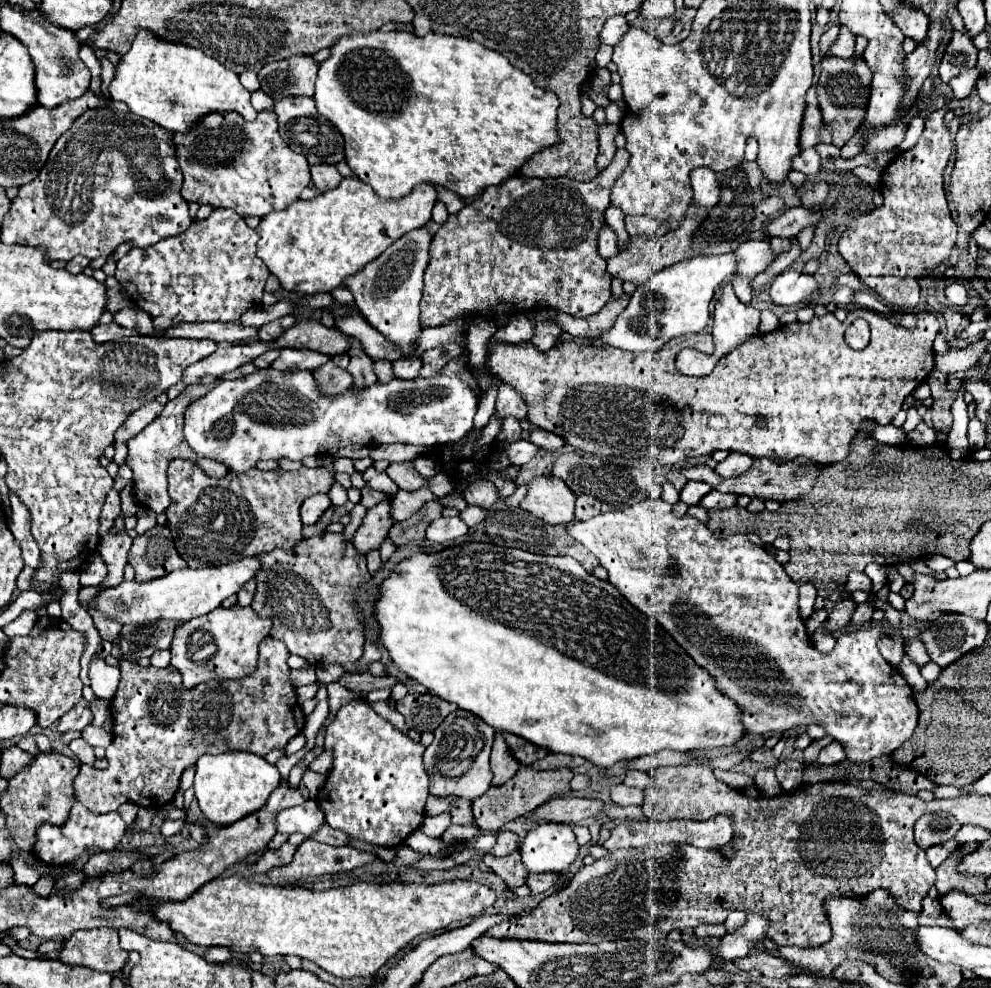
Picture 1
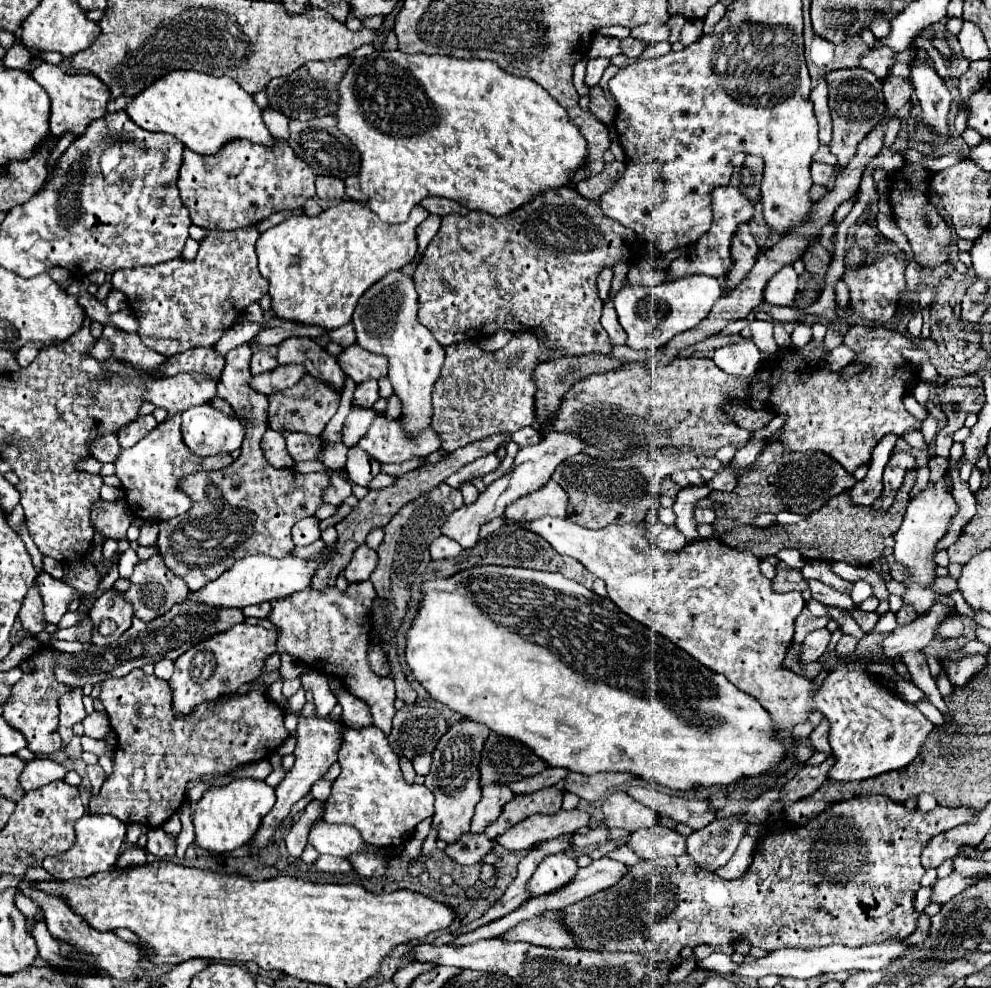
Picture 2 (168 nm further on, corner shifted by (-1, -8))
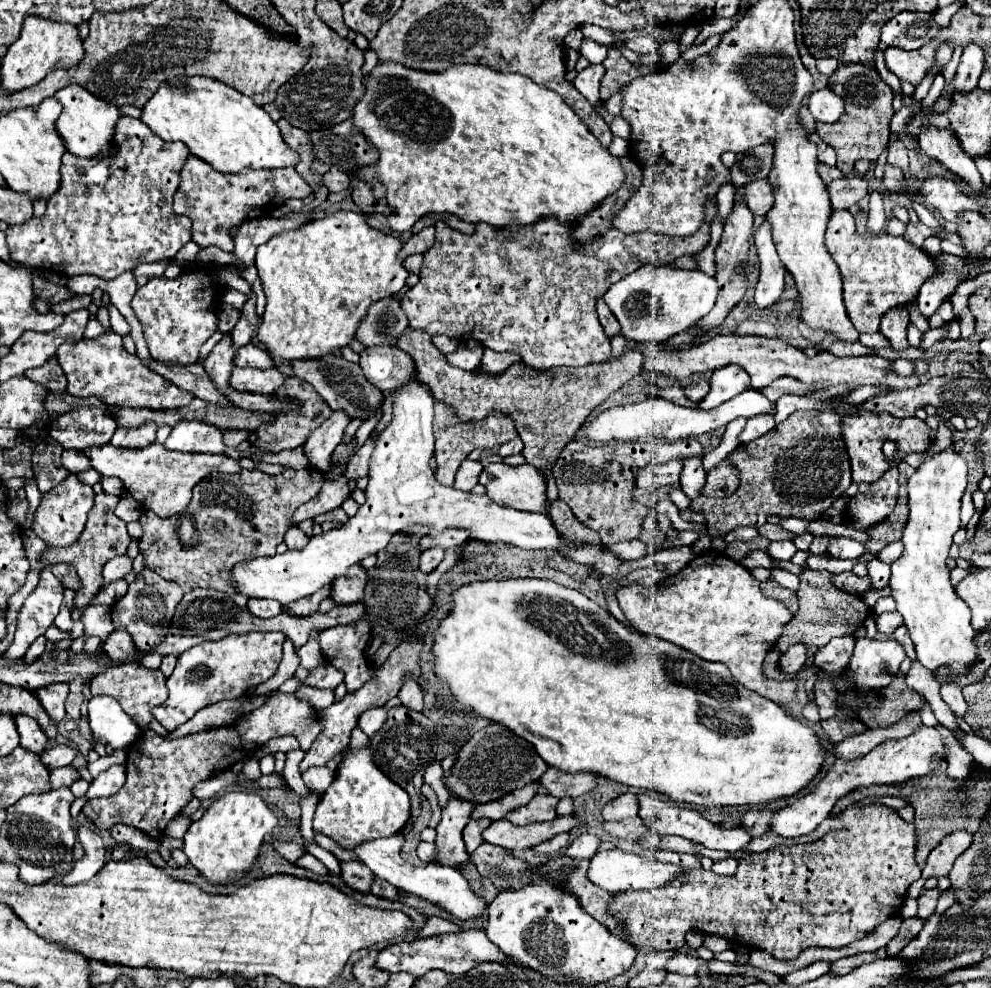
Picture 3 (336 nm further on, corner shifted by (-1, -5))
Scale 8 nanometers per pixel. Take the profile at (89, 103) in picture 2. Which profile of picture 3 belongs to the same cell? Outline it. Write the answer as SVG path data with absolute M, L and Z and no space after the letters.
M69 85L55 93L55 99L63 105L63 111L55 123L59 137L63 139L67 151L77 157L103 157L109 155L109 141L113 141L113 127L117 123L119 109L117 105L95 97L81 85Z

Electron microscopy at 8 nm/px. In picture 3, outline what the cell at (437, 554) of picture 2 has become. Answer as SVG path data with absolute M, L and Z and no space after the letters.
M441 547L425 549L425 551L421 553L421 571L431 573L431 571L443 561L443 555L445 555L445 549L441 549Z

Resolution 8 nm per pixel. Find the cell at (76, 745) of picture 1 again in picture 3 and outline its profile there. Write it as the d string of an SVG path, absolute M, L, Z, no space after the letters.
M15 715L13 719L15 719L17 731L21 735L21 747L25 747L33 753L41 753L47 745L47 735L45 735L43 727L35 719L29 719L27 715Z

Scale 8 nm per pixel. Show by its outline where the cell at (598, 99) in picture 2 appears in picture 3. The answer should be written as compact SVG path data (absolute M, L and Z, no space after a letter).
M615 45L609 47L607 59L603 61L603 65L605 65L607 73L601 79L601 101L607 101L615 91L619 91L621 83L625 85L631 79L654 71L654 68L650 66L636 68L623 56L621 49L617 49Z

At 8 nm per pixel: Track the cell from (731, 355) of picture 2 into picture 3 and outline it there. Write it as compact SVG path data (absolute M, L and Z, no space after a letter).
M737 365L721 367L719 371L711 373L711 389L705 395L705 399L699 403L699 409L713 409L749 387L751 387L749 373L743 367Z

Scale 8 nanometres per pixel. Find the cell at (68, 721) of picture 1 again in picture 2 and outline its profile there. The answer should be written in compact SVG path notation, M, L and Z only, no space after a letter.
M79 688L65 692L59 698L59 726L73 726L77 722L83 722L85 718L85 708L83 708L83 694Z

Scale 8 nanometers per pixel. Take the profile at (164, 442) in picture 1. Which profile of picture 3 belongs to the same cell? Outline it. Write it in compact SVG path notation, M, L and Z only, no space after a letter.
M111 443L103 447L91 447L85 451L91 459L91 467L97 469L103 477L119 477L125 489L141 503L143 509L153 511L159 517L171 517L185 507L189 507L193 487L209 473L239 473L239 461L229 455L209 455L209 453L177 453L169 451L159 443L151 443L149 447L137 451L125 451L123 447L113 447Z

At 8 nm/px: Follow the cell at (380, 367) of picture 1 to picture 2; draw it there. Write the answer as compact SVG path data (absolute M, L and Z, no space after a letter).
M363 382L355 388L355 394L353 394L353 400L351 404L357 404L357 406L363 406L363 408L371 408L375 402L379 400L379 394L377 394L377 382Z

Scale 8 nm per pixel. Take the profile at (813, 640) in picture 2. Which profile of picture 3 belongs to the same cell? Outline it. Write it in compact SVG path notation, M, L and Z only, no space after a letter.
M797 643L797 645L789 647L787 653L781 655L779 665L787 673L797 673L799 669L803 669L805 661L807 661L807 647L803 643Z

